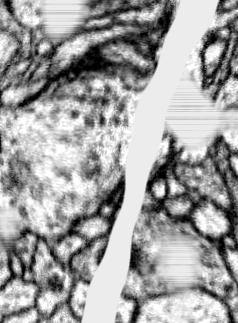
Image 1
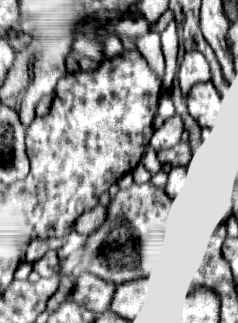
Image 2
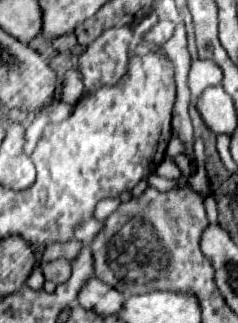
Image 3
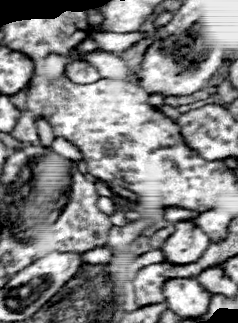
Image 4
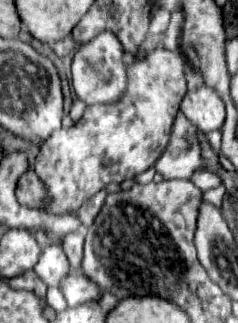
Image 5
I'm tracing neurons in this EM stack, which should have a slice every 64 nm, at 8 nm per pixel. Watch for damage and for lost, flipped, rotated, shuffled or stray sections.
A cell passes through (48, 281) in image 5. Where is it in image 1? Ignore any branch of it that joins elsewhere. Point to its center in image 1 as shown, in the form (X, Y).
(55, 282)

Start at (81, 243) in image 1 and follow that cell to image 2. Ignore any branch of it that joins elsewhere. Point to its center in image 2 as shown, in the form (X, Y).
(71, 254)

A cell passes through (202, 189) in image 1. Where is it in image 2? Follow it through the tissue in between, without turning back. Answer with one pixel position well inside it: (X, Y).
(180, 156)

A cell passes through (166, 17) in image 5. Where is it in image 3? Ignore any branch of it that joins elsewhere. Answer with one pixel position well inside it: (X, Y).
(160, 34)

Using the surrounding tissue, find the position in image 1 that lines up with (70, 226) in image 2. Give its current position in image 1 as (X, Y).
(57, 225)

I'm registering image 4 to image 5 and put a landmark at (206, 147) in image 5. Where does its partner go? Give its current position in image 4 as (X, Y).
(149, 246)

